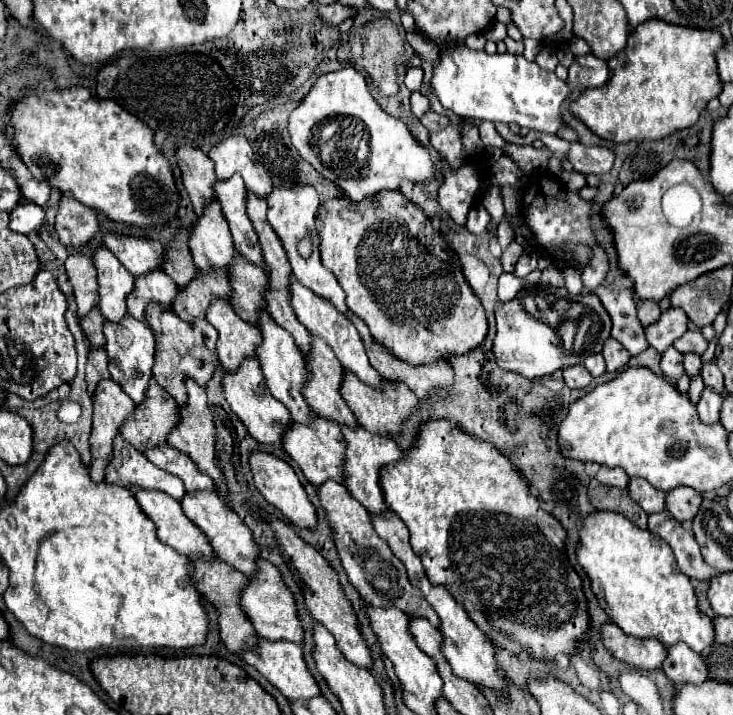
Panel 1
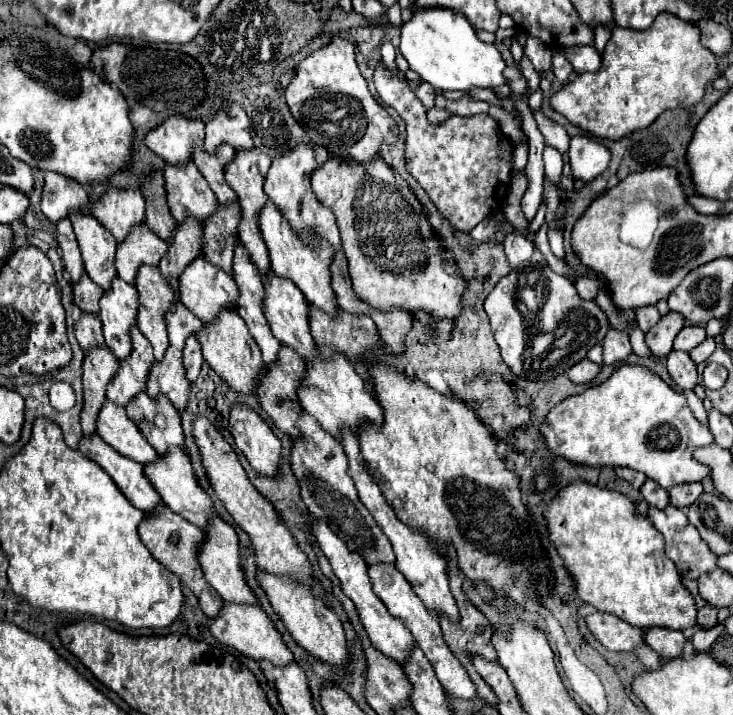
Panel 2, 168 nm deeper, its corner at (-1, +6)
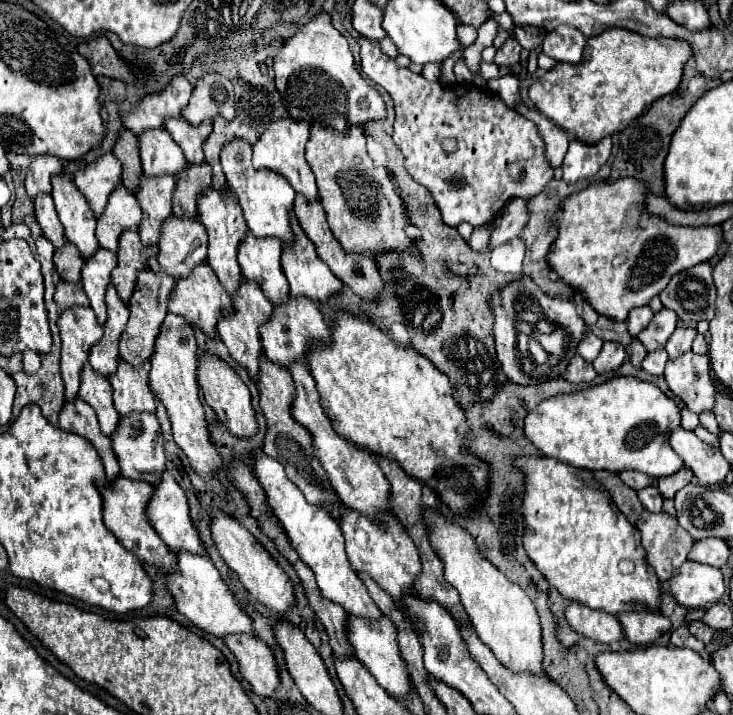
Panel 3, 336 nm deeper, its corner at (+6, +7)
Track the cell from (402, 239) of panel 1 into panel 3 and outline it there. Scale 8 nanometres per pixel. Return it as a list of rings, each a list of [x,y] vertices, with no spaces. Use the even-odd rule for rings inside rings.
[[[319,123],[311,125],[307,161],[317,177],[319,199],[325,207],[329,229],[345,251],[369,253],[375,257],[379,251],[405,251],[411,245],[411,239],[403,231],[403,225],[407,223],[401,213],[403,199],[397,195],[387,169],[375,165],[369,157],[361,127],[329,131],[329,127]]]

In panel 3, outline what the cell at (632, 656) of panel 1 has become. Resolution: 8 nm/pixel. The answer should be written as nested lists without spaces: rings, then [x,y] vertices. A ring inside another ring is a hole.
[[[571,603],[565,609],[565,619],[577,633],[601,643],[613,643],[623,637],[623,629],[615,615],[605,615],[605,611],[585,607],[583,603]]]

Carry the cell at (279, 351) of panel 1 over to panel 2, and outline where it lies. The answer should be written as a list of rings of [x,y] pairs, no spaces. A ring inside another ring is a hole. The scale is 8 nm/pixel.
[[[238,244],[234,254],[234,280],[240,288],[236,312],[242,316],[252,338],[260,346],[262,360],[266,364],[274,364],[278,358],[280,342],[272,336],[268,320],[264,320],[264,286],[256,266],[250,262],[248,252],[242,244]]]

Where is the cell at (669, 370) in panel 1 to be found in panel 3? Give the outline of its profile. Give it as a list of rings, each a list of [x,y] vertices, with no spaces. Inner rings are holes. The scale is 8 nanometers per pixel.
[[[693,351],[667,361],[665,379],[669,389],[685,403],[693,413],[713,413],[713,401],[717,387],[709,375],[709,357]]]

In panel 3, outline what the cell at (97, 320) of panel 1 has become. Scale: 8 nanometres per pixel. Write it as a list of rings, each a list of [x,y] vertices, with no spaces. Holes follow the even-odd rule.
[[[65,241],[63,247],[55,249],[53,263],[55,263],[57,273],[61,275],[61,279],[67,279],[71,283],[79,283],[81,281],[83,259],[81,259],[81,253],[77,251],[77,247],[73,247],[71,243]]]

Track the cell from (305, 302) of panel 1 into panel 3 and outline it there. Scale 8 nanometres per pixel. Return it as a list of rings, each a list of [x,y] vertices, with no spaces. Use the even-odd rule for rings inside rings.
[[[233,139],[223,145],[221,165],[223,165],[223,173],[227,177],[227,183],[231,185],[233,193],[237,195],[239,205],[243,209],[243,217],[245,217],[247,227],[251,229],[253,235],[277,237],[281,243],[291,241],[293,233],[289,227],[289,211],[293,211],[295,191],[287,183],[285,177],[281,177],[273,171],[255,169],[251,163],[251,153],[253,153],[253,145],[247,139]]]

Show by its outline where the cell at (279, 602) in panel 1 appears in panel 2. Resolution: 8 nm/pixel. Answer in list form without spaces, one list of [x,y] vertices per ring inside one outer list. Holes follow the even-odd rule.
[[[212,520],[208,532],[206,532],[206,542],[200,548],[200,566],[204,570],[204,576],[208,584],[226,600],[232,604],[256,604],[260,606],[254,590],[248,586],[246,572],[240,564],[240,546],[238,546],[238,534],[234,526],[226,524],[224,520]]]

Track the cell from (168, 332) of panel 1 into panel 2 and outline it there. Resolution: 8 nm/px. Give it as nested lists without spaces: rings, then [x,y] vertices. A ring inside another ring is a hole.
[[[142,266],[136,276],[136,288],[140,292],[138,330],[148,338],[154,348],[154,358],[162,360],[168,348],[166,312],[176,302],[176,278],[162,278],[158,268]]]

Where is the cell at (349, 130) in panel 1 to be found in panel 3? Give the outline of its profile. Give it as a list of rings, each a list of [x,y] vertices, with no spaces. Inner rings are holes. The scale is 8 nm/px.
[[[305,23],[273,57],[273,71],[275,85],[293,119],[325,123],[339,131],[345,131],[347,123],[365,125],[385,119],[383,97],[361,77],[347,39],[331,23]]]

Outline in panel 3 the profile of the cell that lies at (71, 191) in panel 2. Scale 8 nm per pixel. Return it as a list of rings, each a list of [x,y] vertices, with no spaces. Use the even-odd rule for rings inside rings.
[[[39,155],[31,157],[31,165],[25,173],[25,191],[29,197],[35,197],[37,193],[49,193],[51,191],[51,177],[63,171],[61,159],[55,155]]]

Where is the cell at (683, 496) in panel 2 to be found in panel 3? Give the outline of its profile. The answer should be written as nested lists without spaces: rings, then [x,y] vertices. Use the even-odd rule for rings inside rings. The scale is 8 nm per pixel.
[[[683,467],[681,471],[677,471],[677,473],[673,473],[673,475],[667,475],[667,477],[657,479],[657,489],[661,491],[663,497],[673,499],[675,493],[677,493],[681,487],[685,487],[691,479],[693,479],[693,471],[689,471],[687,467]]]

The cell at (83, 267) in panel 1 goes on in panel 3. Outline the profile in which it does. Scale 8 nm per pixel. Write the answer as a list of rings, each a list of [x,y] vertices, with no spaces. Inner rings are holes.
[[[37,195],[37,199],[35,199],[35,219],[37,219],[43,235],[53,243],[53,247],[61,247],[65,243],[63,225],[57,217],[51,195]]]

